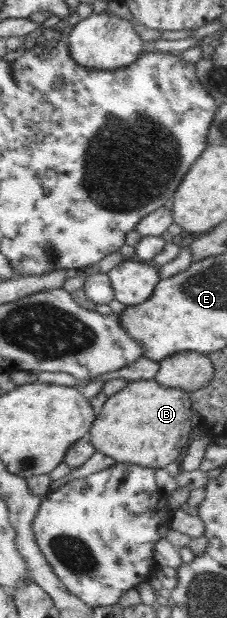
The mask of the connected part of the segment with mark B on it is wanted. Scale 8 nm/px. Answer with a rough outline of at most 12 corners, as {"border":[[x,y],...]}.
{"border":[[129,381],[87,438],[117,462],[165,468],[193,435],[181,389]]}

